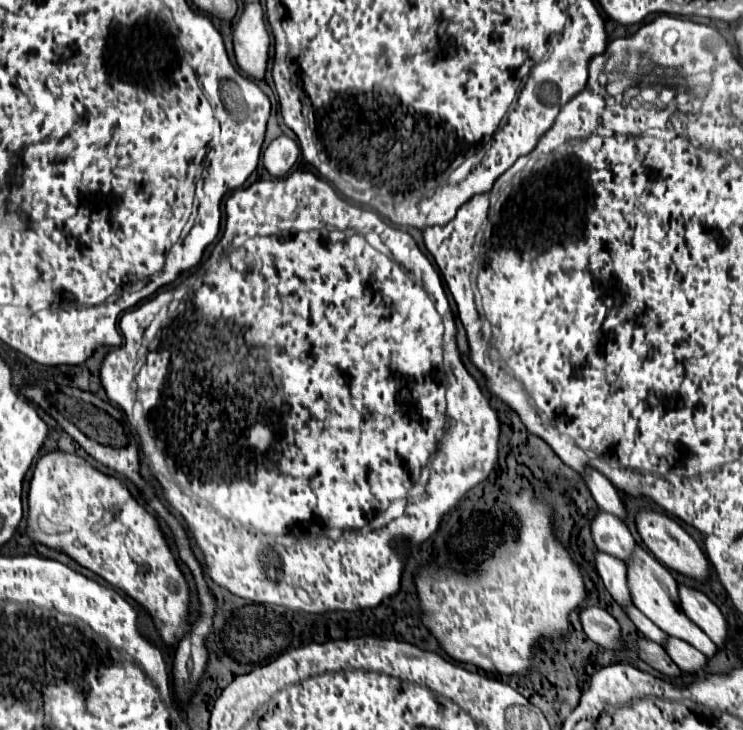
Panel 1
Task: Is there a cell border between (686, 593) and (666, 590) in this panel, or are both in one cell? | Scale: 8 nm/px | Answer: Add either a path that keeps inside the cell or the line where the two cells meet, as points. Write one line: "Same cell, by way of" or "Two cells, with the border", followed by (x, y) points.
Two cells, with the border (678, 585), (678, 595), (683, 612), (719, 648)

